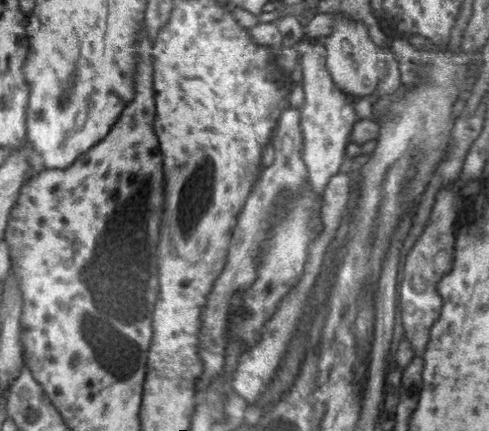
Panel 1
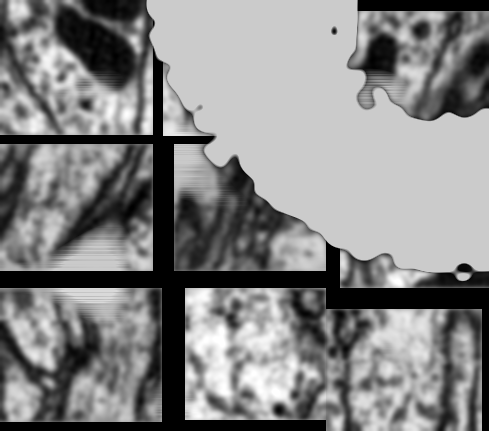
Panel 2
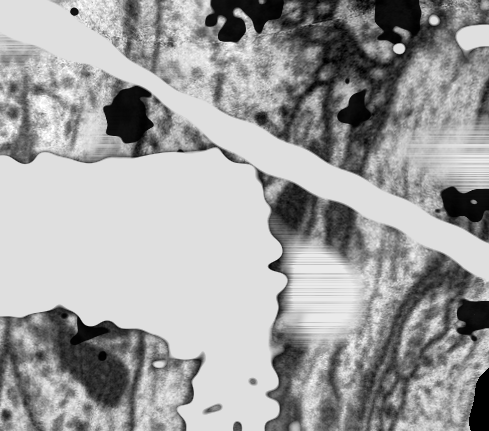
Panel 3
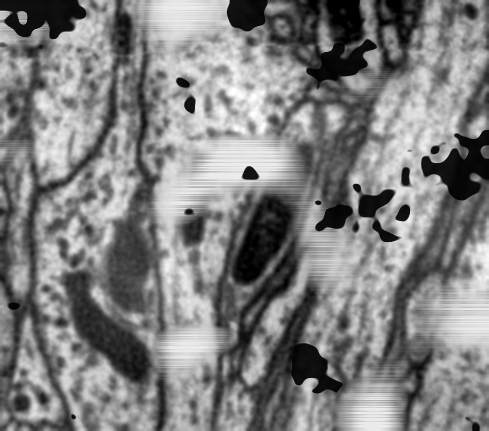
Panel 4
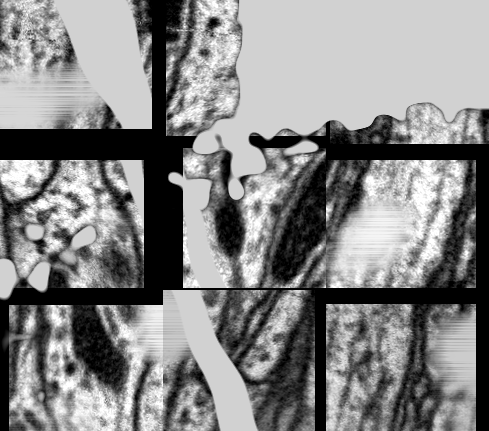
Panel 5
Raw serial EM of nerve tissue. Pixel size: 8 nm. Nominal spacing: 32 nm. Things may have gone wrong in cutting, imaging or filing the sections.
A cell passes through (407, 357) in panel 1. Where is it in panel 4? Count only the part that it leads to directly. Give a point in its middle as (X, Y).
(402, 367)

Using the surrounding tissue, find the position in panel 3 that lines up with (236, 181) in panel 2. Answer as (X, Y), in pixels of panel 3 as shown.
(373, 359)

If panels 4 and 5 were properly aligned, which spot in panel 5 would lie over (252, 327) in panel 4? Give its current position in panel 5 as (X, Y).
(259, 326)

